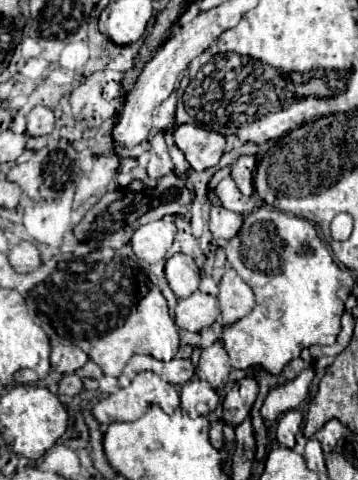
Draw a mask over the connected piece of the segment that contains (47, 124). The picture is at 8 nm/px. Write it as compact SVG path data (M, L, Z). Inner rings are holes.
M36 106L32 108L32 112L28 114L28 126L26 126L26 134L28 136L46 136L52 134L54 130L54 112L46 106Z

